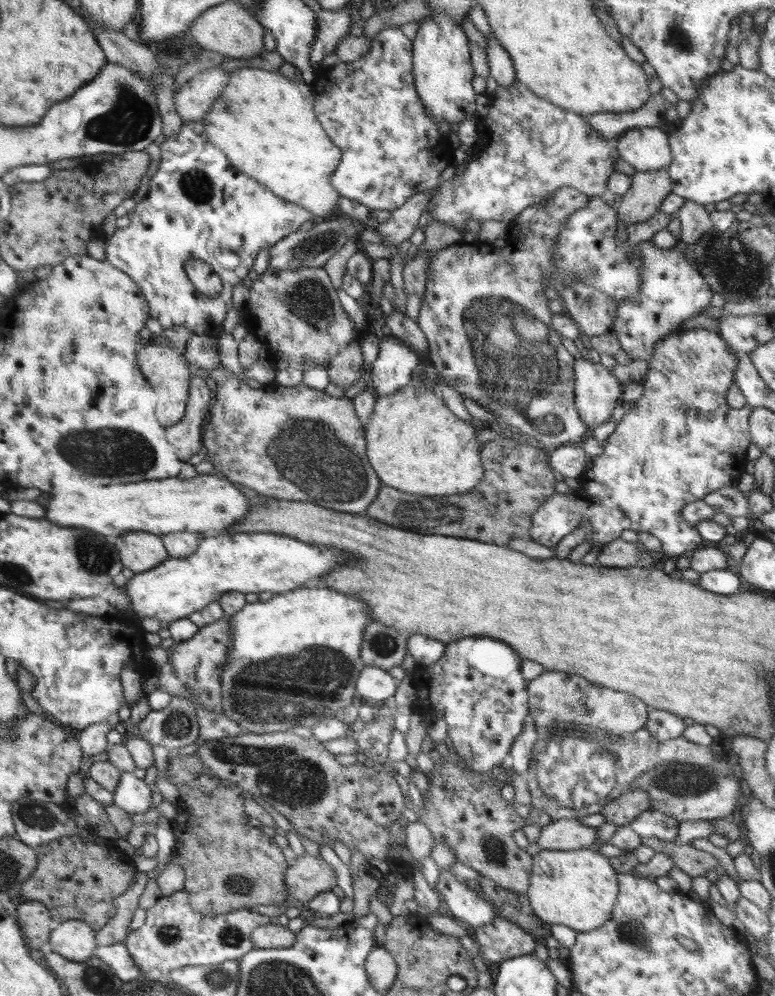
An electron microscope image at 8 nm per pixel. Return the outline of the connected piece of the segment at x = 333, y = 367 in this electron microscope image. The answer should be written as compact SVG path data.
M356 340L343 346L336 356L326 364L329 382L341 386L344 390L355 384L364 371L361 344Z

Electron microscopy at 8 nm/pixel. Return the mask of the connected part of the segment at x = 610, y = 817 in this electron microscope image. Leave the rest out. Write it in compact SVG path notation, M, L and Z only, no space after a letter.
M641 788L625 790L614 800L605 802L601 813L607 822L613 822L618 827L628 825L637 816L650 808L649 795Z

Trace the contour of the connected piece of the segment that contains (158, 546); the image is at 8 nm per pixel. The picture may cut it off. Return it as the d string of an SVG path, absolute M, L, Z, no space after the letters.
M130 531L116 538L123 563L134 573L141 573L169 558L160 536L144 531Z

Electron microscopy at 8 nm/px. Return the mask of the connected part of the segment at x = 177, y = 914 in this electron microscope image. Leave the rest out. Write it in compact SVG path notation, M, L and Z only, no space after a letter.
M180 890L159 898L154 906L146 909L144 924L127 934L125 947L141 970L141 976L165 980L173 970L183 966L210 966L239 959L255 948L252 931L267 924L270 917L246 908L216 916L196 912L188 902L188 893Z

